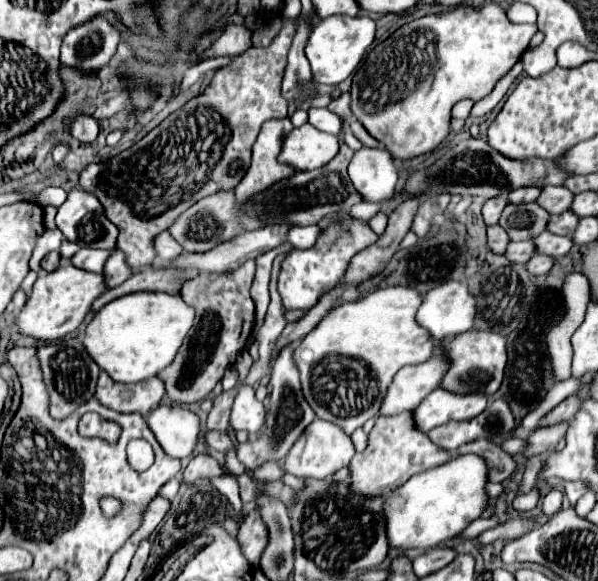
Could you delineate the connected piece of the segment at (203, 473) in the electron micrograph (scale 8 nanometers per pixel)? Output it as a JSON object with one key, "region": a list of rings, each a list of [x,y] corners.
{"region":[[[199,453],[195,457],[191,457],[189,465],[185,467],[185,473],[183,473],[183,481],[187,483],[193,483],[195,479],[209,479],[209,477],[217,477],[221,475],[221,467],[217,463],[215,457],[207,455],[207,453]]]}

